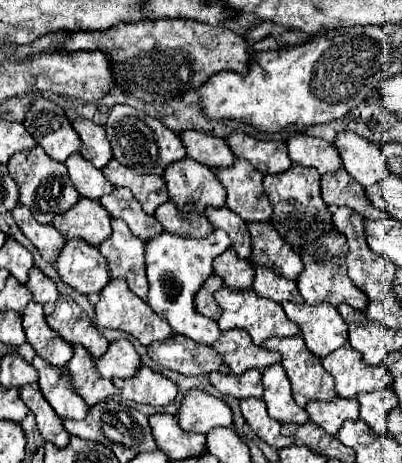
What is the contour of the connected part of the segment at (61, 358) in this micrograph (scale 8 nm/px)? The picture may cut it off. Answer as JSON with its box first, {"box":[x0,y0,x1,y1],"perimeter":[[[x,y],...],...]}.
{"box":[23,301,73,367],"perimeter":[[[31,301],[31,305],[27,305],[27,309],[23,311],[23,329],[35,353],[47,363],[63,367],[73,357],[73,347],[49,329],[43,307],[39,307],[39,303]]]}

